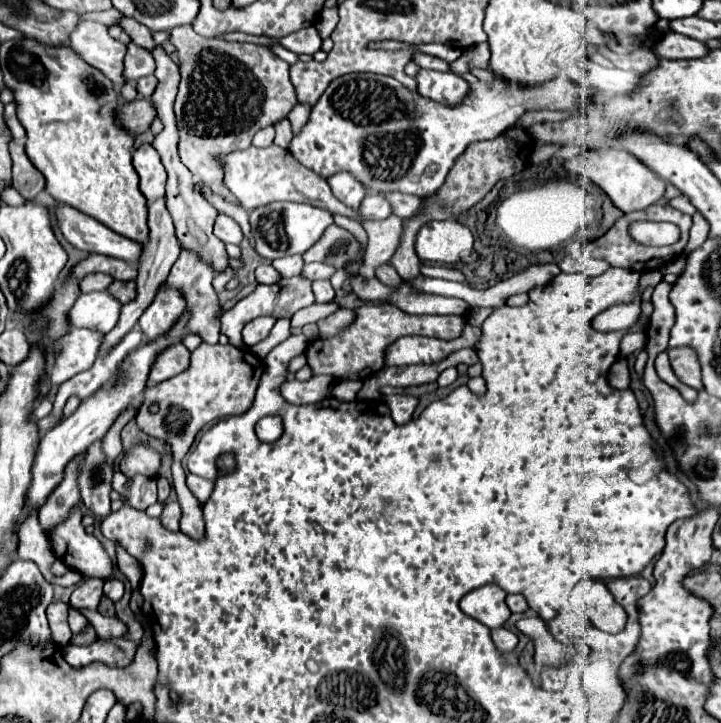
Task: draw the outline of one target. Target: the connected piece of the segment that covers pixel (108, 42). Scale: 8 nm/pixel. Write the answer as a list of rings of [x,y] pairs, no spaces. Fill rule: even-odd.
[[[81,20],[77,30],[71,34],[71,48],[81,56],[81,60],[101,70],[113,84],[125,84],[125,46],[107,34],[107,26],[93,20]]]

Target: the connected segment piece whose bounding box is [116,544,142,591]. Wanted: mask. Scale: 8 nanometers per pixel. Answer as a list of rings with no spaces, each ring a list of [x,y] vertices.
[[[116,544],[117,567],[125,575],[131,584],[132,590],[136,590],[142,578],[141,569],[137,560],[129,555],[119,544]]]

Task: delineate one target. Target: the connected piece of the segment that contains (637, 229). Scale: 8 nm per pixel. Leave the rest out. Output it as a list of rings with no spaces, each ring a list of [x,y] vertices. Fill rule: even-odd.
[[[639,220],[631,224],[629,228],[631,238],[635,238],[639,244],[647,246],[667,246],[679,240],[679,228],[671,222],[649,222],[649,220]]]

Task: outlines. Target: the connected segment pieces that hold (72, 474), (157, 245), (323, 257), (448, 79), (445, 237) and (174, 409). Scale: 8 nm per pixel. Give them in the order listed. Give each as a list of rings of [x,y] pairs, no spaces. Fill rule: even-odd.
[[[85,452],[75,456],[75,460],[71,460],[71,464],[67,464],[63,484],[59,484],[59,488],[55,488],[55,492],[51,492],[47,504],[43,504],[43,508],[39,510],[39,522],[45,532],[51,526],[55,526],[57,522],[65,520],[73,506],[79,506],[77,478],[79,478],[79,464],[83,462],[83,456],[85,456]]]
[[[159,198],[159,200],[155,200],[155,202],[149,204],[149,230],[151,230],[151,232],[149,232],[149,242],[147,242],[147,246],[145,246],[145,250],[143,250],[141,260],[139,260],[139,276],[137,276],[137,280],[135,280],[135,284],[137,284],[137,296],[135,296],[135,300],[131,300],[131,302],[127,302],[127,304],[121,306],[121,314],[119,314],[119,320],[117,320],[117,324],[115,324],[115,328],[103,336],[103,344],[101,344],[101,354],[103,354],[103,356],[109,354],[111,348],[137,324],[139,316],[141,316],[143,310],[153,302],[157,288],[165,282],[167,272],[171,270],[171,266],[173,266],[175,260],[179,258],[181,248],[179,248],[179,240],[177,240],[177,236],[175,236],[173,220],[171,220],[171,216],[169,216],[169,212],[167,212],[167,208],[165,208],[165,198]]]
[[[339,226],[327,228],[323,240],[319,240],[313,250],[303,254],[304,263],[325,262],[335,268],[343,268],[349,260],[359,256],[359,242],[355,236]]]
[[[419,70],[415,76],[419,84],[419,94],[431,100],[439,100],[443,104],[459,104],[469,92],[469,84],[453,74],[453,72],[437,72],[437,70]]]
[[[431,220],[417,232],[415,252],[425,262],[467,264],[475,260],[473,234],[457,220]]]
[[[201,344],[193,354],[191,354],[191,366],[169,378],[167,382],[161,382],[155,388],[147,388],[143,394],[143,406],[137,414],[137,426],[171,446],[173,458],[181,462],[181,458],[189,452],[197,432],[213,422],[221,420],[227,416],[243,414],[255,398],[257,386],[259,386],[259,376],[263,372],[263,362],[253,356],[253,362],[249,360],[249,354],[243,350],[237,350],[235,346],[227,344]],[[151,404],[155,404],[159,410],[153,414],[149,412]]]

